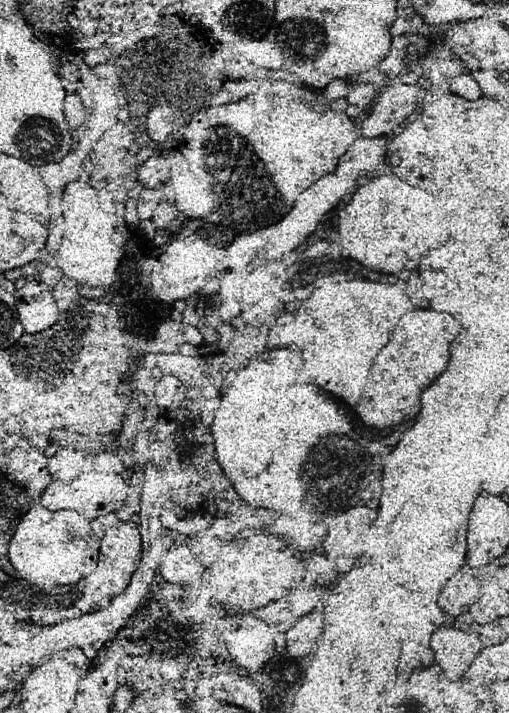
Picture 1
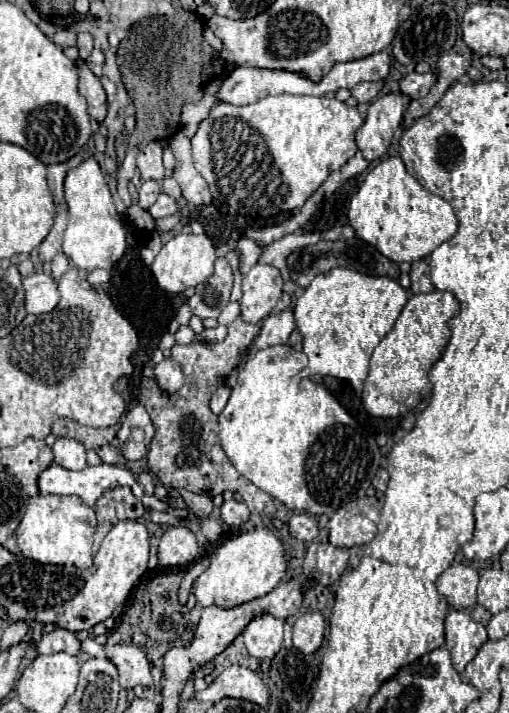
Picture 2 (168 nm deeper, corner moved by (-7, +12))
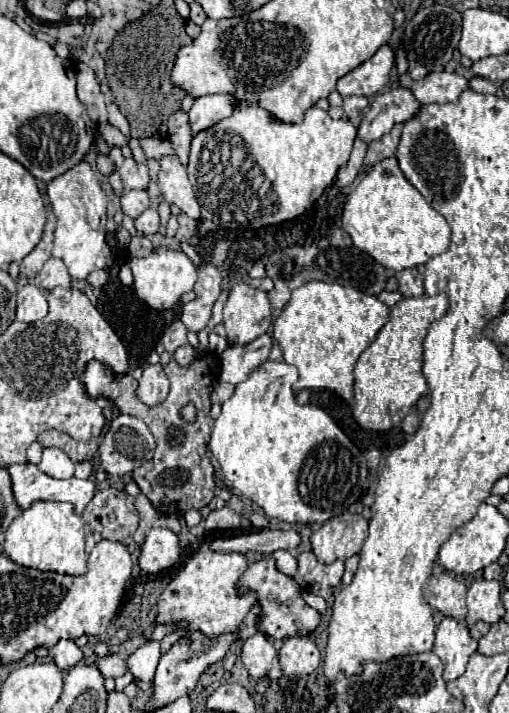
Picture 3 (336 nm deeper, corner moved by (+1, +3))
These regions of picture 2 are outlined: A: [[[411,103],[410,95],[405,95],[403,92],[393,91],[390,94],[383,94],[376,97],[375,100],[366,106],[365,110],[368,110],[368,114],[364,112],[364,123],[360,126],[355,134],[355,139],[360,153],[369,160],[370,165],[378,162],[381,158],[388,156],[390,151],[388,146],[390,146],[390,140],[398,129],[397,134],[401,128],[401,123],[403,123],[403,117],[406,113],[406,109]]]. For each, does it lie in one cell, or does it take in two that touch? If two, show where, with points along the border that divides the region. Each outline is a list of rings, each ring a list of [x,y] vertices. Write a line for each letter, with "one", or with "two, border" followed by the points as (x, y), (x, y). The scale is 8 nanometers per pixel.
A: one

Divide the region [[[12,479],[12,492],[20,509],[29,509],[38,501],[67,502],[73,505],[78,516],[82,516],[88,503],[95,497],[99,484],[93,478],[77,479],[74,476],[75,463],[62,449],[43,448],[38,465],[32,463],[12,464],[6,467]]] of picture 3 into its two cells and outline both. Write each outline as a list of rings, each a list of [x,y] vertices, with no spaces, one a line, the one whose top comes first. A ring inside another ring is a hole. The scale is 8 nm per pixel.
[[[43,448],[42,458],[37,467],[54,479],[70,479],[75,472],[75,463],[65,451],[57,448]]]
[[[32,463],[12,464],[6,467],[12,479],[12,492],[16,499],[16,503],[20,509],[29,509],[34,503],[38,501],[54,501],[54,502],[67,502],[73,505],[75,512],[78,516],[82,516],[86,510],[88,503],[95,497],[99,484],[93,478],[77,479],[76,476],[70,479],[54,479],[50,475],[46,475],[43,471],[38,469],[37,465]]]

